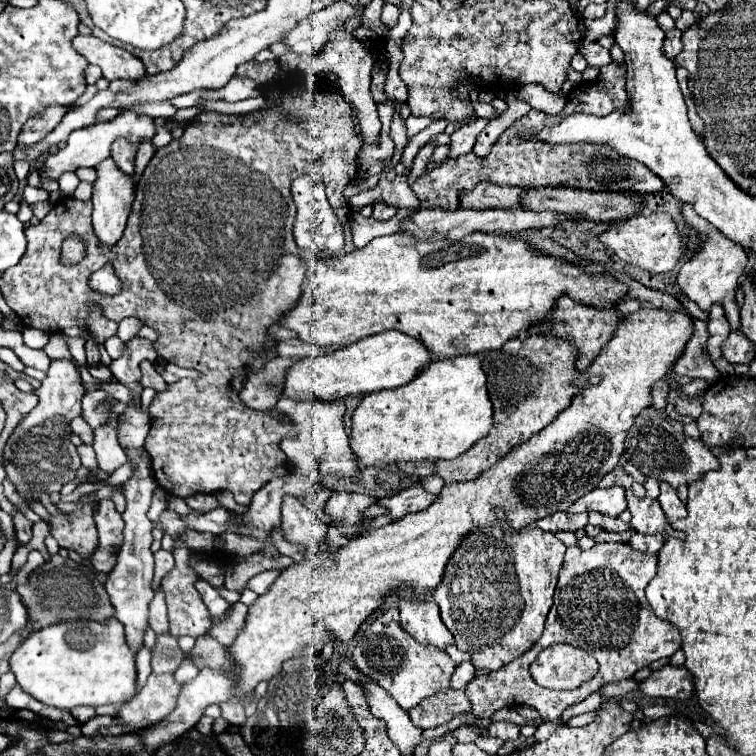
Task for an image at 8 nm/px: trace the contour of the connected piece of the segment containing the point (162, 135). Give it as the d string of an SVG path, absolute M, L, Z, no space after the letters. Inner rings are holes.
M159 118L159 120L157 120L157 136L151 140L151 144L153 144L153 148L157 150L157 148L161 148L161 146L167 146L169 142L171 142L171 132L169 132L169 128L165 126L165 120Z

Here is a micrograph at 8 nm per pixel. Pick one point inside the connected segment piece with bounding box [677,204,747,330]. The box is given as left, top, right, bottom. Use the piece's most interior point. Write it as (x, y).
(711, 277)

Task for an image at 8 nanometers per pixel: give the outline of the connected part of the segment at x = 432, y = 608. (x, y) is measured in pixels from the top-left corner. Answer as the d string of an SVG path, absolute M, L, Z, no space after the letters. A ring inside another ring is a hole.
M401 600L401 626L421 644L431 644L435 648L445 650L453 644L453 634L447 630L439 616L439 606L435 602L417 602L417 600Z

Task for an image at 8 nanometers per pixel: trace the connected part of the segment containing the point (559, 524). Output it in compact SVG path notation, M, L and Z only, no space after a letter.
M555 512L543 520L537 522L537 526L545 532L577 532L587 526L587 516L585 514L567 514L567 512Z

